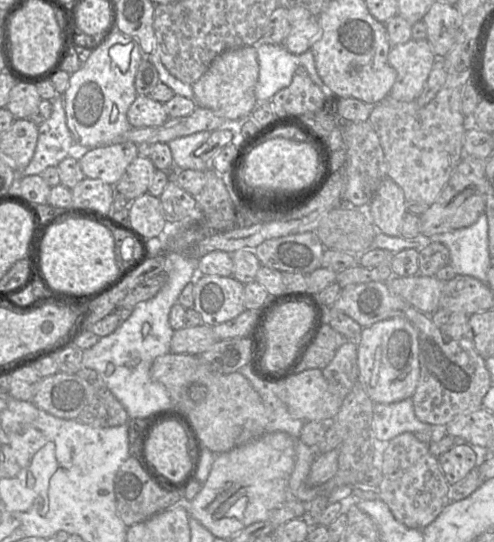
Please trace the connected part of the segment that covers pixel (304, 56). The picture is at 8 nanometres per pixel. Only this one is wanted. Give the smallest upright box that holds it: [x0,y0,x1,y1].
[255,43,336,101]

